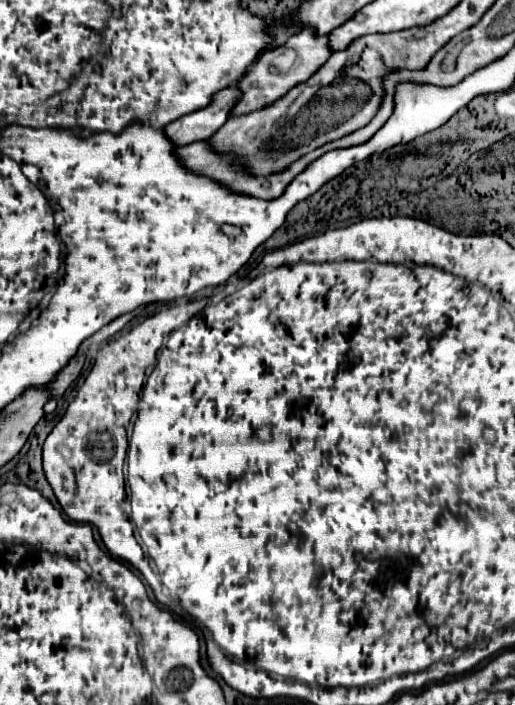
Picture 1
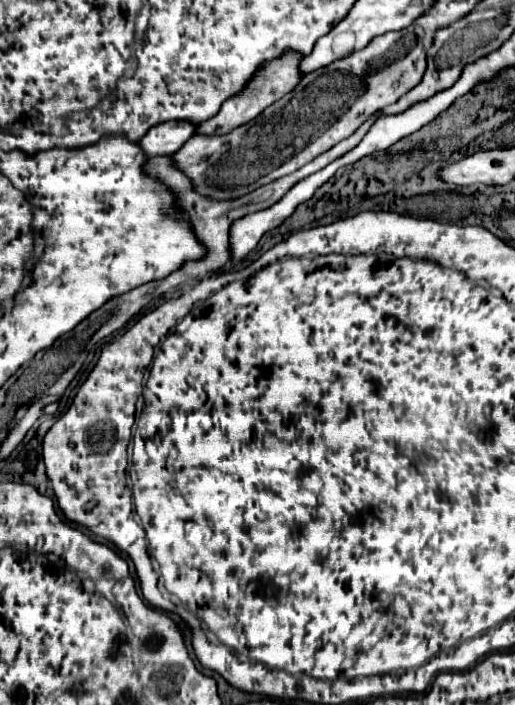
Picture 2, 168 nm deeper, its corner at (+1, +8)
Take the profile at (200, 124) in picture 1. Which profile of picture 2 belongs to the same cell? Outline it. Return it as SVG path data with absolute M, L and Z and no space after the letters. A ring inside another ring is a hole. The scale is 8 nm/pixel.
M191 121L159 123L145 133L139 145L143 151L147 151L149 157L173 155L183 147L185 141L189 141L195 135L195 131L197 131L197 125Z

